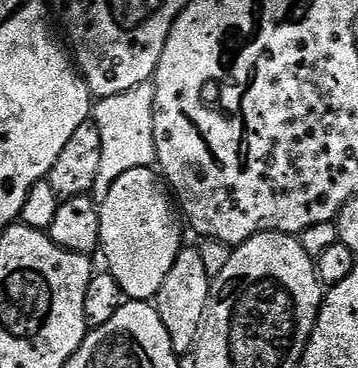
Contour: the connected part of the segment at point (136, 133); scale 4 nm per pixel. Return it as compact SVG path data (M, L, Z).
M151 81L130 88L118 96L106 96L94 106L94 121L102 132L102 165L98 167L98 180L94 191L103 200L131 170L140 170L157 161L154 138L156 88Z

